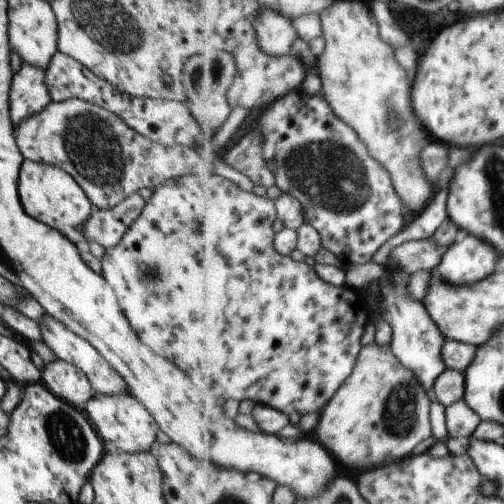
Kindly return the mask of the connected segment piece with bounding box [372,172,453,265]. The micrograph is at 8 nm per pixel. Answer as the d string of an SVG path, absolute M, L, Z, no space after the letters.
M444 172L444 176L440 178L440 192L434 198L434 202L418 216L409 225L405 226L404 230L398 233L394 238L390 238L380 250L378 254L372 258L373 262L386 265L388 264L391 252L400 245L410 241L420 239L430 239L434 236L440 226L444 222L450 222L451 214L448 214L448 194L450 194L451 180L448 178L448 172Z

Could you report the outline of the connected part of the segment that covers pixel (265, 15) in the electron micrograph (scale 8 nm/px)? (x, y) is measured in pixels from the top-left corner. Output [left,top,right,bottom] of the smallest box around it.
[255,7,300,57]

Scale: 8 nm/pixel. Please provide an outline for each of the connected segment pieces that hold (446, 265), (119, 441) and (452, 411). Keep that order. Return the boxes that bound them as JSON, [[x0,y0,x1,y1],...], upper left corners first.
[[438,234,500,285],[83,393,160,452],[447,398,483,438]]

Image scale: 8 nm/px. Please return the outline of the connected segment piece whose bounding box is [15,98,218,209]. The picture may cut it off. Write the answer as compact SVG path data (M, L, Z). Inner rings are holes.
M79 98L50 101L41 113L23 118L15 128L15 139L25 159L56 164L65 170L86 193L94 208L99 209L112 208L142 188L154 190L166 181L184 175L214 175L218 170L213 151L184 145L164 146L136 132L107 108Z

